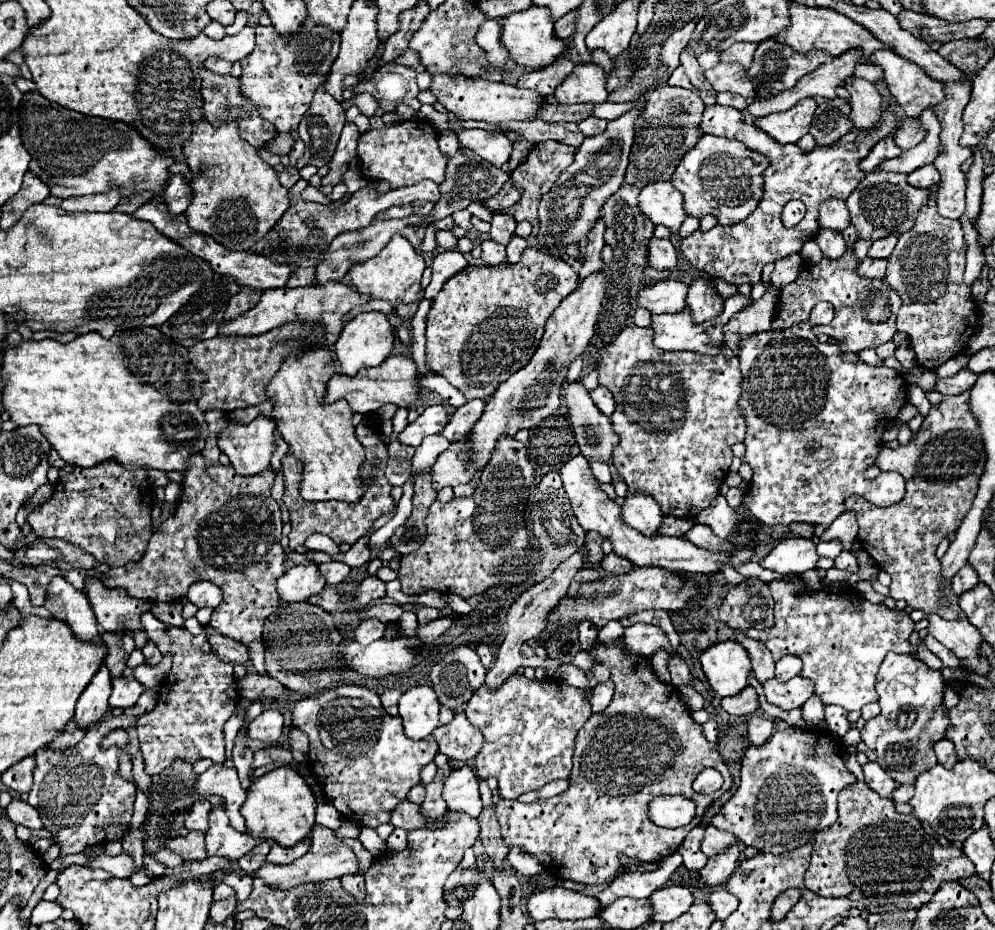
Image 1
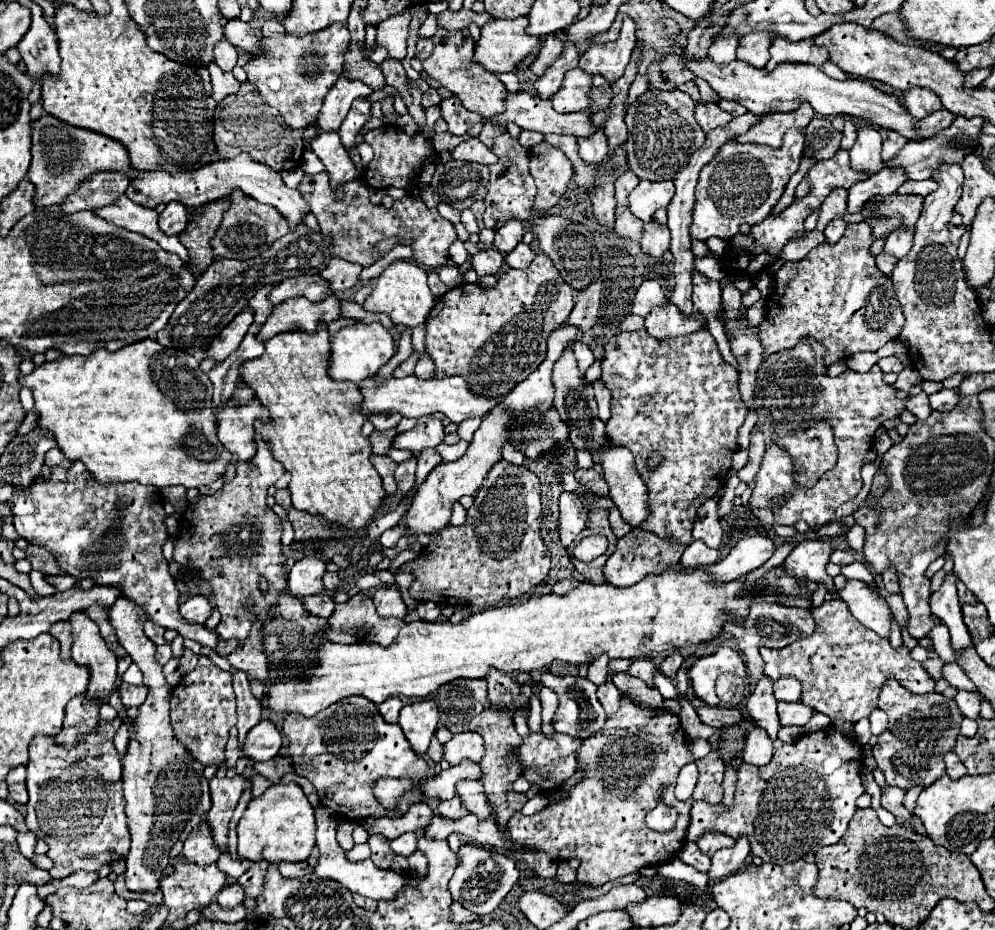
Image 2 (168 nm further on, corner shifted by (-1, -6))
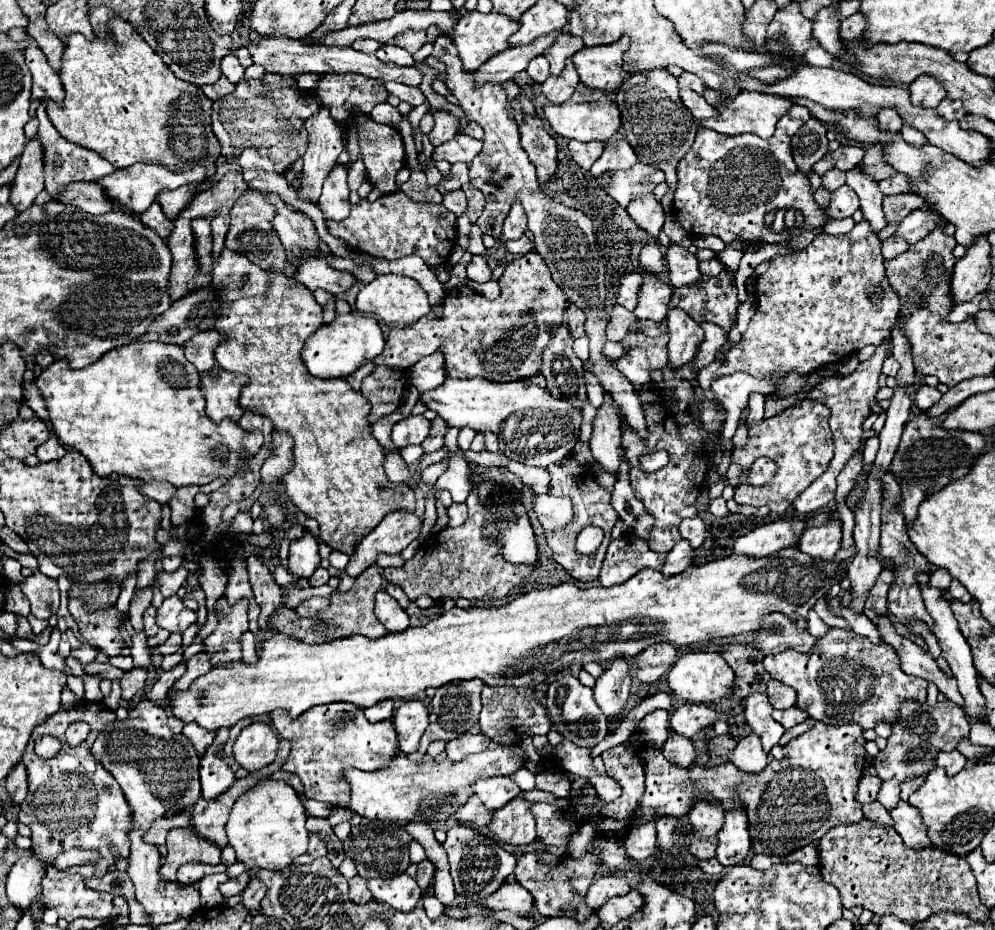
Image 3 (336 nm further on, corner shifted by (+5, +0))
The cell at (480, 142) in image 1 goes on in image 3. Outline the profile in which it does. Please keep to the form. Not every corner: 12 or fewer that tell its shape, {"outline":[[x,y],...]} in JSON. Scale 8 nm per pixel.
{"outline":[[458,133],[434,147],[434,161],[470,163],[482,141]]}

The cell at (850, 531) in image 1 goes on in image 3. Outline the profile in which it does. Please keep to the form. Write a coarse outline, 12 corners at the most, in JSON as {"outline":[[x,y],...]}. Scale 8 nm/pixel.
{"outline":[[884,569],[868,591],[864,613],[870,619],[888,613],[886,595],[894,573]]}

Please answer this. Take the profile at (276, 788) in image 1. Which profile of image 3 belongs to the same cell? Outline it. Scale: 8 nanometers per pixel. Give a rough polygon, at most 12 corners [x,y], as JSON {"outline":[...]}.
{"outline":[[266,779],[226,833],[248,869],[284,869],[308,849],[306,809]]}

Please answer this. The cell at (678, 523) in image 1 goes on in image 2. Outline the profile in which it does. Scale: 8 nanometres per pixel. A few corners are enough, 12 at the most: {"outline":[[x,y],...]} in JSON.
{"outline":[[642,529],[618,539],[604,565],[630,587],[680,563],[684,547]]}

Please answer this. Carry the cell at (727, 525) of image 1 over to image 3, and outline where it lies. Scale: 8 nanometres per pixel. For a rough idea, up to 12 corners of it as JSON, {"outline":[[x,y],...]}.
{"outline":[[700,517],[684,519],[680,535],[690,545],[700,547],[706,525]]}

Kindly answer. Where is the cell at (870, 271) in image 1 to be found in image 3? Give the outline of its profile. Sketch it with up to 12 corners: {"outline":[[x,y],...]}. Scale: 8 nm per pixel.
{"outline":[[892,235],[882,241],[882,257],[894,259],[908,249],[908,243]]}

